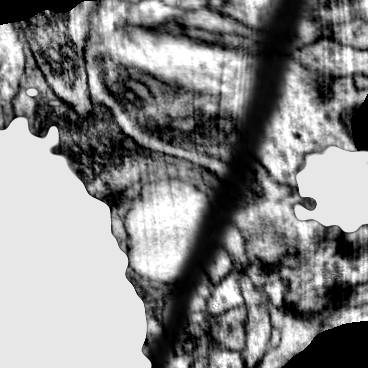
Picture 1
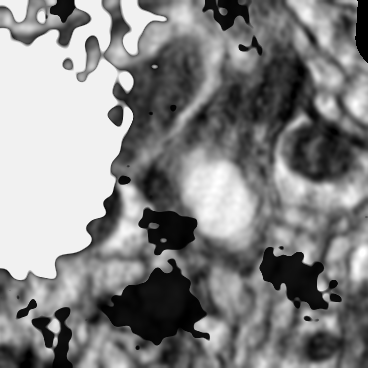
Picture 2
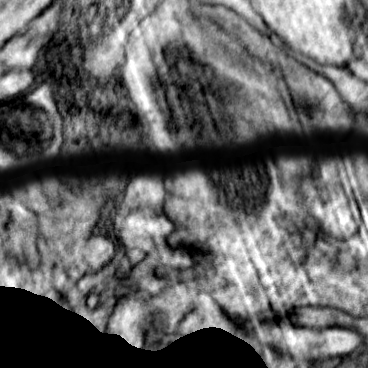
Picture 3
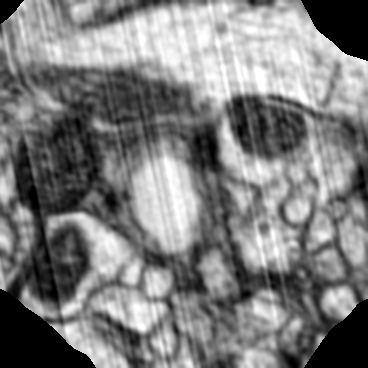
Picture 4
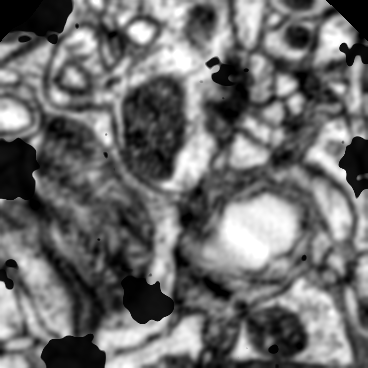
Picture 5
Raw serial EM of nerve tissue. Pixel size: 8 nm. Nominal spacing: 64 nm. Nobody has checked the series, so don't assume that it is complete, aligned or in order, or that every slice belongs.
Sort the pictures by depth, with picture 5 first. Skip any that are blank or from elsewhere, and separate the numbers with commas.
5, 3, 2, 1, 4

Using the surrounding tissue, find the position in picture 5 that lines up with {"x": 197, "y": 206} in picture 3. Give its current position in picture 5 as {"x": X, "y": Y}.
{"x": 199, "y": 122}

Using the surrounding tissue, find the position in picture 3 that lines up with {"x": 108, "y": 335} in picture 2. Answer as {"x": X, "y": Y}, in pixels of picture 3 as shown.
{"x": 193, "y": 276}

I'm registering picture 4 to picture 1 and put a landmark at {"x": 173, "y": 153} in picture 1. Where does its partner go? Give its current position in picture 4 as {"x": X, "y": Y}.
{"x": 142, "y": 133}

